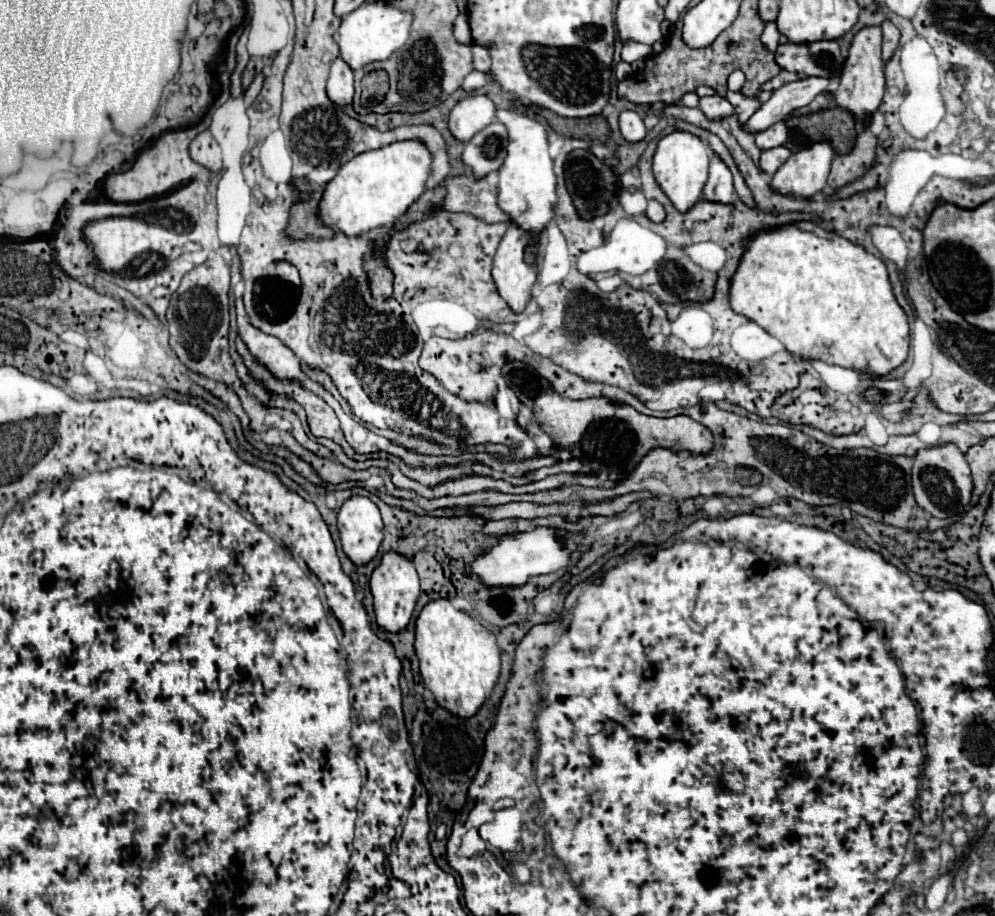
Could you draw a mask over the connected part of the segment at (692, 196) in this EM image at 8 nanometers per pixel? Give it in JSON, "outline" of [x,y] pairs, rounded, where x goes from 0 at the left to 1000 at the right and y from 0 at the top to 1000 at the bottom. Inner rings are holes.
{"outline":[[[677,143],[661,154],[661,163],[657,167],[657,193],[663,202],[663,206],[669,211],[669,215],[675,219],[675,224],[689,233],[699,219],[706,217],[706,204],[712,195],[712,180],[714,180],[714,165],[710,156],[695,145]]]}

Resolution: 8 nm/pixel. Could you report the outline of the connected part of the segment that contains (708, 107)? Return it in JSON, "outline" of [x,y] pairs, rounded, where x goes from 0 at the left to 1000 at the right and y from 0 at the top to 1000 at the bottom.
{"outline":[[[724,104],[706,106],[706,108],[704,108],[704,119],[706,119],[706,123],[708,123],[712,130],[716,130],[716,132],[734,128],[734,126],[738,123],[738,117],[732,112],[732,108],[730,108],[730,106],[724,106]]]}

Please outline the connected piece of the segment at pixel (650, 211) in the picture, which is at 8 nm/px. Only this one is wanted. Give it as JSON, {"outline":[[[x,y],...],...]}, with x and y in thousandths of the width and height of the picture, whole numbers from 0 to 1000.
{"outline":[[[651,219],[651,228],[649,228],[649,237],[657,243],[665,243],[669,233],[667,233],[667,226],[661,222],[661,219]]]}

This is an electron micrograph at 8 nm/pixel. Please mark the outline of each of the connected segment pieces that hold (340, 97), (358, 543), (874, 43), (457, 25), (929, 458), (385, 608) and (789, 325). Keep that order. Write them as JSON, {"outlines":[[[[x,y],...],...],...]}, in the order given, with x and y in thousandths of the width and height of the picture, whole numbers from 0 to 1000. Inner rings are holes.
{"outlines":[[[[342,62],[334,69],[328,102],[330,102],[330,108],[336,110],[342,117],[348,117],[348,115],[354,112],[354,104],[356,104],[354,75]]],[[[352,543],[340,558],[346,604],[356,617],[372,615],[384,595],[386,573],[380,553],[368,543]]],[[[868,29],[856,43],[856,51],[848,71],[848,80],[844,84],[844,95],[838,102],[838,110],[842,117],[852,119],[866,136],[870,136],[872,128],[882,121],[888,104],[888,67],[886,67],[886,32],[884,29]]],[[[462,14],[458,19],[458,23],[454,25],[454,36],[456,36],[456,43],[460,47],[468,47],[472,49],[474,47],[474,40],[472,40],[472,29],[470,29],[470,19],[466,14]]],[[[951,484],[947,488],[925,490],[919,499],[917,510],[917,534],[921,540],[921,549],[935,560],[937,564],[951,567],[951,564],[965,564],[973,558],[975,540],[977,540],[977,519],[975,510],[969,501],[969,495],[959,486]]],[[[388,604],[382,612],[382,617],[376,621],[374,632],[372,632],[372,643],[376,650],[376,665],[378,665],[378,678],[384,689],[392,691],[402,691],[410,684],[420,650],[422,650],[422,632],[416,621],[416,617],[400,606],[400,604]]],[[[814,241],[764,252],[750,270],[744,291],[736,302],[734,333],[740,342],[756,348],[780,368],[796,388],[860,403],[876,412],[888,412],[911,394],[915,377],[913,346],[896,320],[886,283]]]]}

